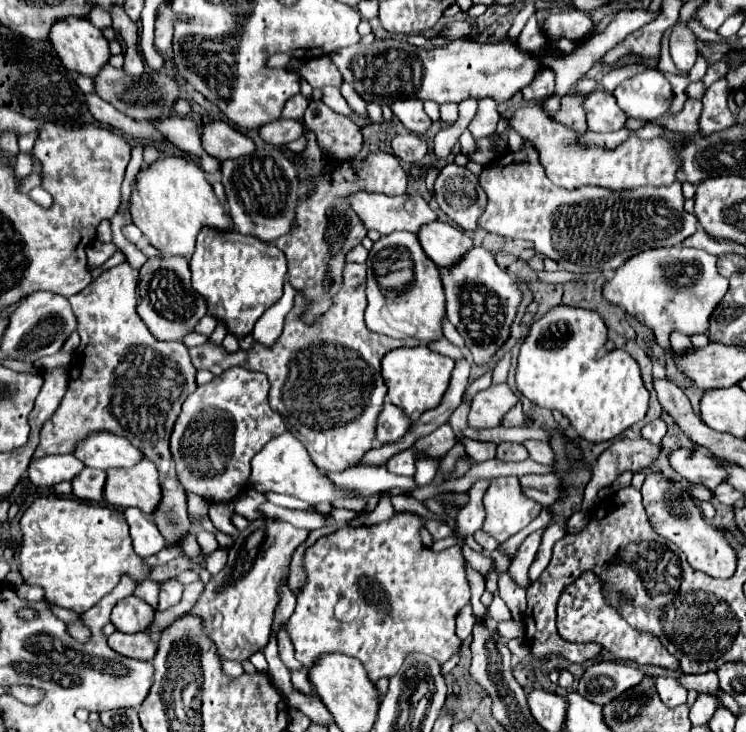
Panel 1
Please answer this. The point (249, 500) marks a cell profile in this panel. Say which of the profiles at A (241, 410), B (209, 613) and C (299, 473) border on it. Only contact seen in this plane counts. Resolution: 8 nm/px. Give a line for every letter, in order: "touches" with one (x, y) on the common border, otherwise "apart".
A: touches (240, 493)
B: touches (256, 518)
C: touches (256, 490)

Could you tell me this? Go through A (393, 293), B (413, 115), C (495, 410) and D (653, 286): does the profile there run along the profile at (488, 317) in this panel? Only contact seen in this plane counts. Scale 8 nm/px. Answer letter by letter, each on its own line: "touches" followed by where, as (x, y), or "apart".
A: touches (443, 291)
B: apart
C: apart
D: apart

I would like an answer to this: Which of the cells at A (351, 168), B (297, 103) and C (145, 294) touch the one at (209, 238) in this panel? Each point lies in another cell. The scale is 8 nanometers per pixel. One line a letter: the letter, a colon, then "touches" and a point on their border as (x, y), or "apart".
A: touches (284, 256)
B: apart
C: touches (196, 290)

